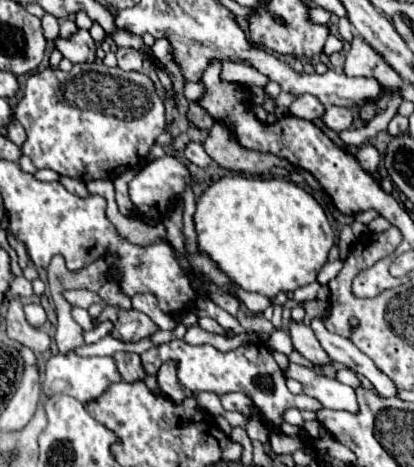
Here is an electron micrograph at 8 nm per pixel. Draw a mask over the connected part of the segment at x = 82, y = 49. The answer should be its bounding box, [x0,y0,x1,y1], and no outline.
[54,29,96,63]

